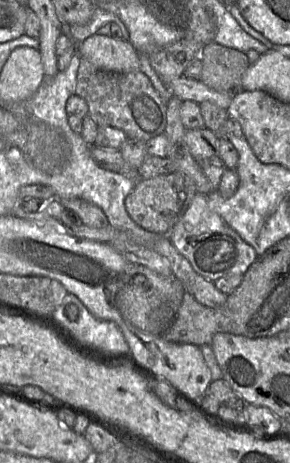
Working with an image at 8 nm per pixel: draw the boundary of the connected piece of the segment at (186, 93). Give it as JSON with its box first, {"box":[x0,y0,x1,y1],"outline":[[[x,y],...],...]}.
{"box":[165,76,233,111],"outline":[[[185,76],[175,78],[170,83],[165,84],[170,88],[173,95],[182,101],[189,100],[198,104],[211,102],[226,111],[233,99],[233,96],[217,92],[200,80],[186,78]]]}

